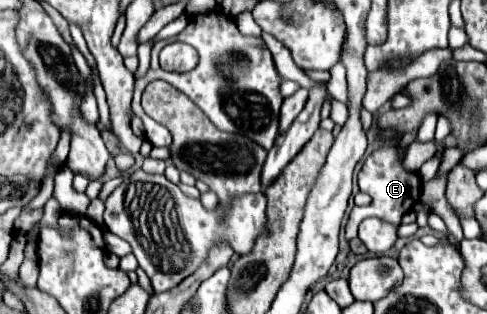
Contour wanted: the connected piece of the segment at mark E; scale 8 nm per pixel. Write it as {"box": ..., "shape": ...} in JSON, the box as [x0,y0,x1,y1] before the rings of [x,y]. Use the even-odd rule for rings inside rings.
{"box":[345,144,421,240],"shape":[[[385,144],[381,148],[377,148],[363,164],[361,172],[359,172],[359,190],[367,192],[373,202],[369,206],[355,206],[349,214],[347,220],[347,228],[345,228],[345,236],[347,240],[357,236],[357,226],[361,224],[361,220],[365,218],[381,218],[385,222],[391,222],[393,226],[401,224],[401,218],[405,212],[409,212],[421,198],[421,178],[417,172],[409,172],[403,166],[403,154],[399,152],[397,146],[393,144]]]}

